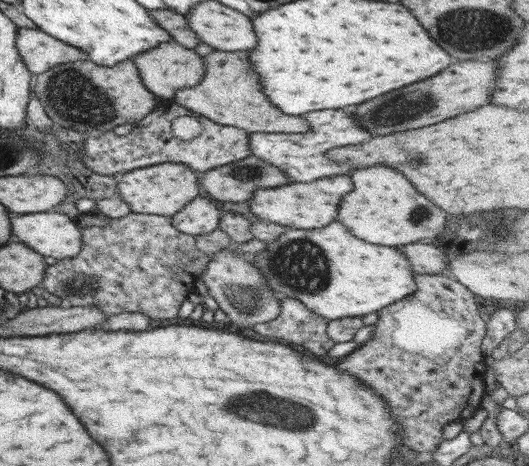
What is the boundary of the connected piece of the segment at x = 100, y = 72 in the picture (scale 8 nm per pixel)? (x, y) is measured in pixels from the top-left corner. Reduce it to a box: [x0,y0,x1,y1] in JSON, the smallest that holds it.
[31,59,158,132]

